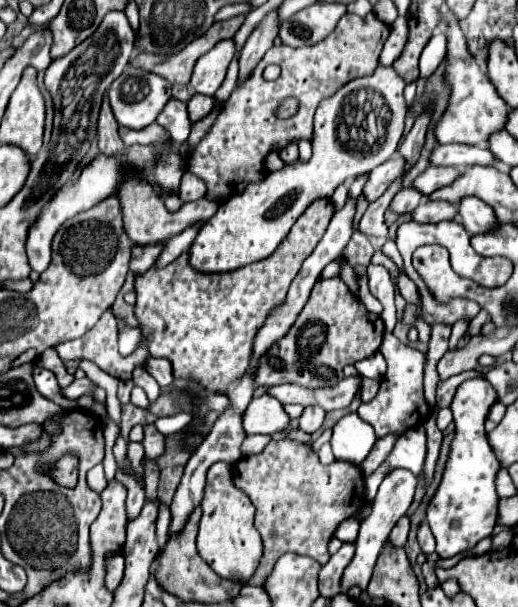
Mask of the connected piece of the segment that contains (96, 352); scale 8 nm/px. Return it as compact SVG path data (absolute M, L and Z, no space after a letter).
M108 309L100 321L96 323L96 327L86 333L84 337L76 339L76 341L68 341L68 343L62 343L62 345L56 345L54 347L58 357L66 363L66 361L80 361L80 359L88 359L88 361L94 361L102 371L110 373L112 377L120 377L120 379L130 379L132 377L132 371L136 365L144 363L148 359L148 346L145 343L141 343L132 355L128 357L120 357L118 353L118 329L116 329L116 319L114 319L114 313L112 309Z

